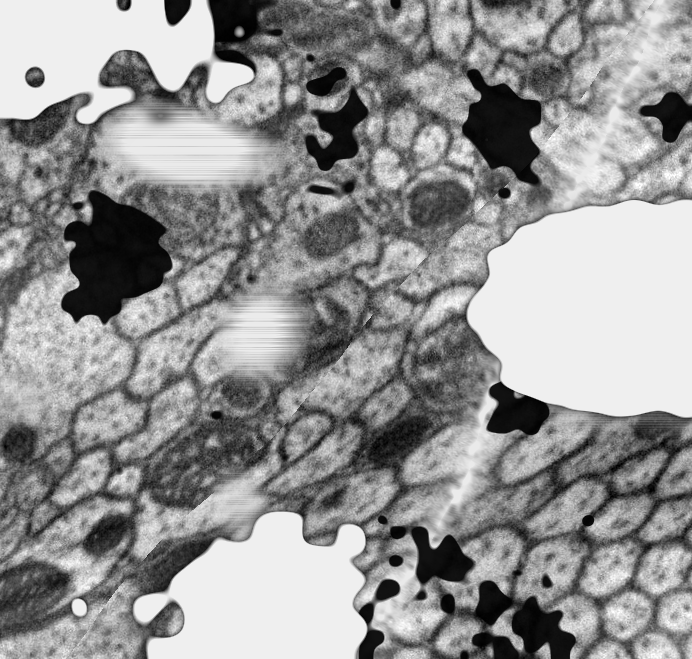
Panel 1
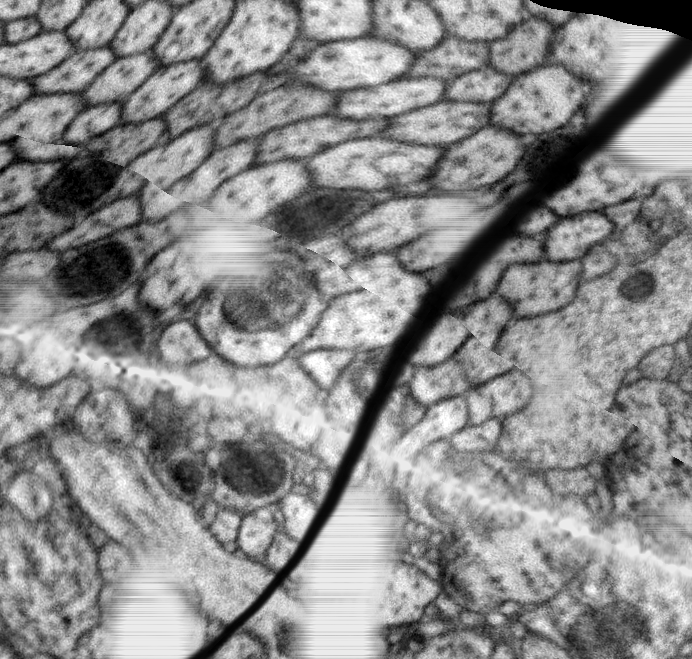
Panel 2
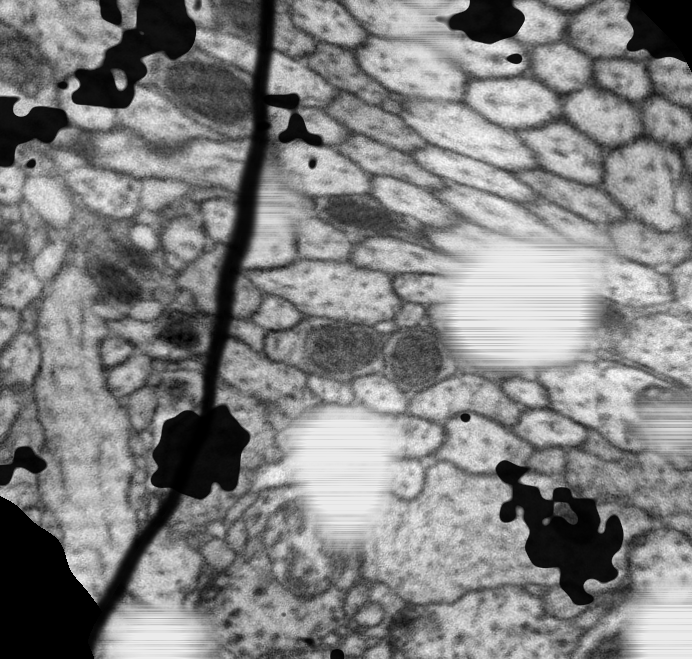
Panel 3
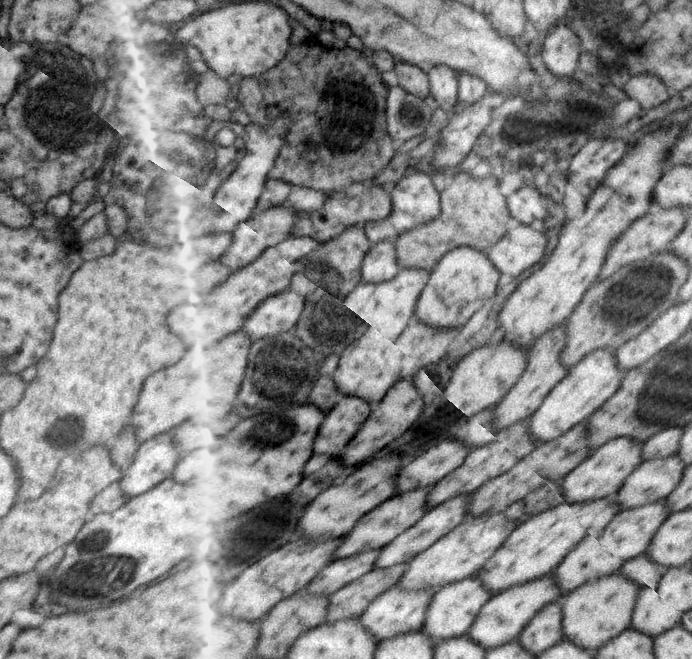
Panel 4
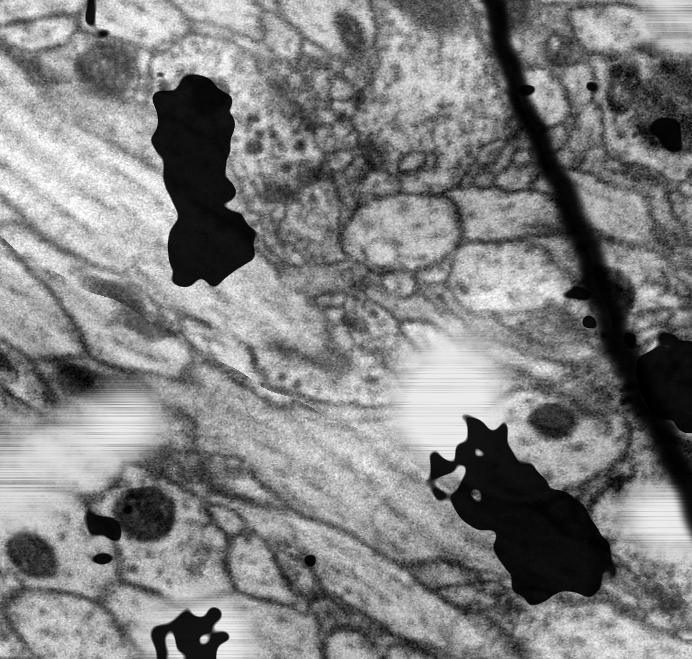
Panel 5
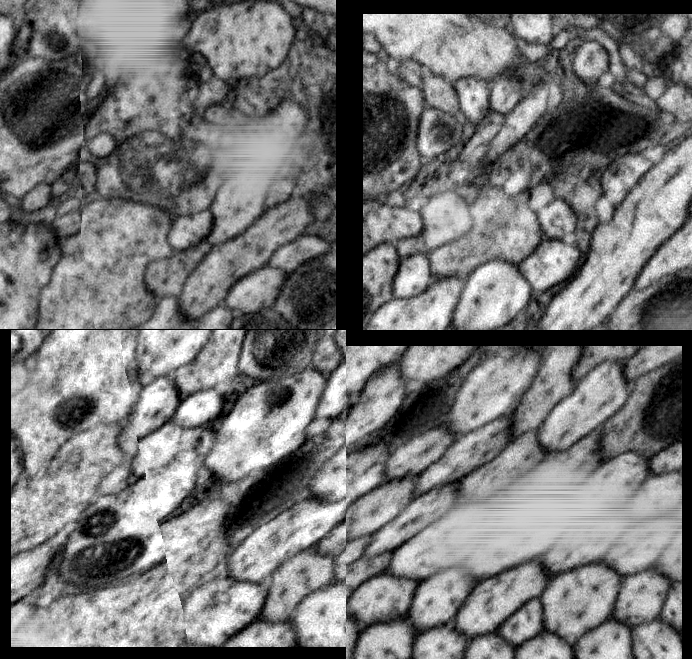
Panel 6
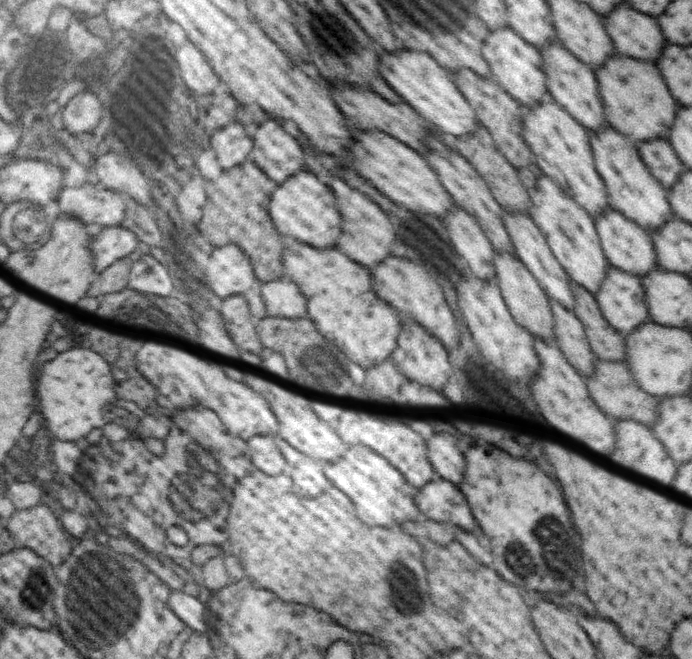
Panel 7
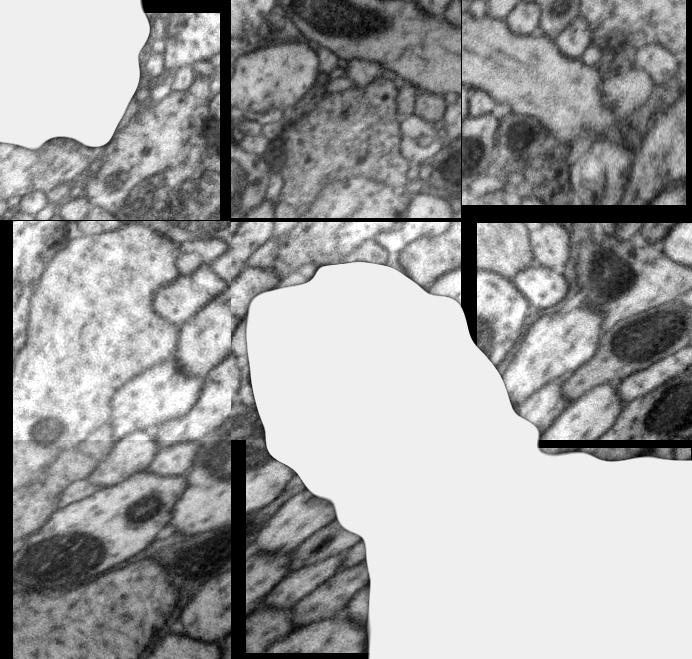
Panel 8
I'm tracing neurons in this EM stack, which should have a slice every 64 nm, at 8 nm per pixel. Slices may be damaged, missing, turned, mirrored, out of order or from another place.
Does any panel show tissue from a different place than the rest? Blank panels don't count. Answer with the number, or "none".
5

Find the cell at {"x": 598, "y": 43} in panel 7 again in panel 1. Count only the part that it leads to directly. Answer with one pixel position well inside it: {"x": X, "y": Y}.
{"x": 611, "y": 568}

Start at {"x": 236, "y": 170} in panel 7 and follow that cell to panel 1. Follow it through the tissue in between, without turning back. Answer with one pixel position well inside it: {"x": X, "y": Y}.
{"x": 474, "y": 255}

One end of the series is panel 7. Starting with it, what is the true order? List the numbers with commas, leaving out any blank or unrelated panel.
7, 6, 4, 3, 8, 2, 1

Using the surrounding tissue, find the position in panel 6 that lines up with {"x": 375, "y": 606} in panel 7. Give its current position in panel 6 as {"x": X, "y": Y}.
{"x": 65, "y": 375}

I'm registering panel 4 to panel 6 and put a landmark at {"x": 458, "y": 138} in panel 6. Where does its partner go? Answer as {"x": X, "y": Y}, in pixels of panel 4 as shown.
{"x": 430, "y": 121}

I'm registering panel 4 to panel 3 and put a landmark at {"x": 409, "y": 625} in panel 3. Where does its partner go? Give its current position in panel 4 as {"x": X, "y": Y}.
{"x": 63, "y": 252}

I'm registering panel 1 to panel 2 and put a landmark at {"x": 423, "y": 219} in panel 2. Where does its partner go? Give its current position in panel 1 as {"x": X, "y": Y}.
{"x": 321, "y": 457}

